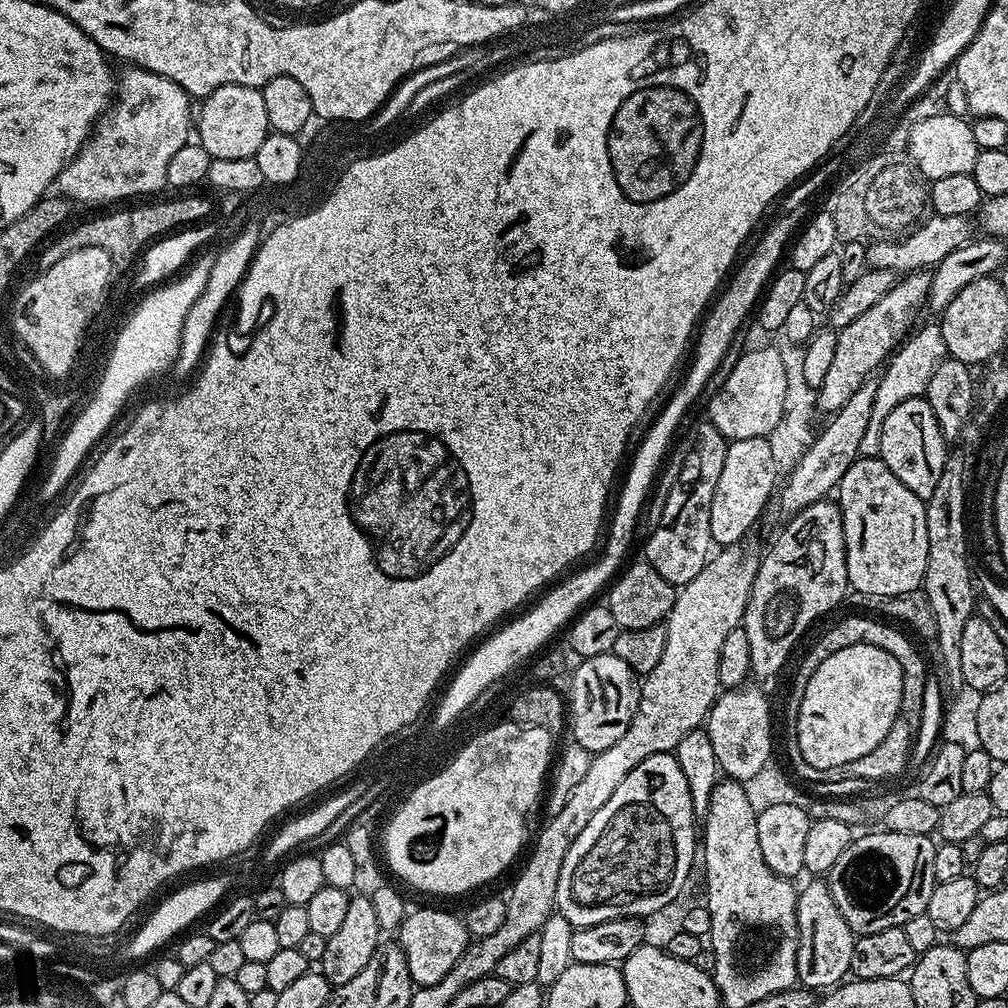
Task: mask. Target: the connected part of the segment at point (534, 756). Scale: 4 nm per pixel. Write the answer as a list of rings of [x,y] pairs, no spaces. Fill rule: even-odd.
[[[493,723],[493,732],[480,736],[456,763],[420,788],[408,802],[407,808],[390,823],[391,832],[382,838],[382,856],[383,859],[384,856],[388,859],[393,874],[401,876],[406,883],[413,884],[424,892],[456,896],[459,892],[468,892],[471,888],[494,879],[503,868],[510,867],[512,859],[519,854],[520,847],[524,844],[524,823],[528,820],[528,811],[535,806],[536,799],[540,796],[548,763],[551,760],[553,763],[554,760],[554,736],[541,728],[503,723]]]

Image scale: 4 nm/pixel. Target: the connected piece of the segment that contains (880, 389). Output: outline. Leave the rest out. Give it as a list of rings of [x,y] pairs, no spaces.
[[[936,322],[926,325],[925,328],[917,327],[892,353],[879,373],[880,380],[875,381],[874,406],[870,414],[870,426],[866,426],[866,435],[862,437],[860,443],[861,457],[879,457],[882,426],[886,422],[886,414],[890,414],[890,410],[894,410],[894,406],[902,406],[902,402],[906,402],[910,398],[923,397],[926,386],[930,386],[930,378],[934,378],[934,370],[938,370],[938,366],[947,356],[946,342],[942,342],[942,330],[939,323]]]

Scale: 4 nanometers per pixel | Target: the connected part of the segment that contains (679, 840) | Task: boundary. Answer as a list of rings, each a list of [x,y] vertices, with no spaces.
[[[659,752],[626,774],[610,802],[586,822],[586,830],[566,850],[562,874],[558,874],[555,911],[567,918],[573,929],[610,922],[610,918],[649,918],[679,898],[695,860],[697,863],[698,817],[692,811],[690,789],[675,755]]]

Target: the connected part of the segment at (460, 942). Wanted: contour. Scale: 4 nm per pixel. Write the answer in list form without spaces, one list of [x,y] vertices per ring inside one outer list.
[[[420,908],[405,915],[398,929],[398,943],[406,954],[406,966],[412,975],[413,985],[425,988],[434,986],[434,982],[442,982],[442,978],[454,970],[454,962],[458,962],[458,958],[462,958],[468,949],[470,937],[463,919],[457,913],[455,916],[440,908]]]

